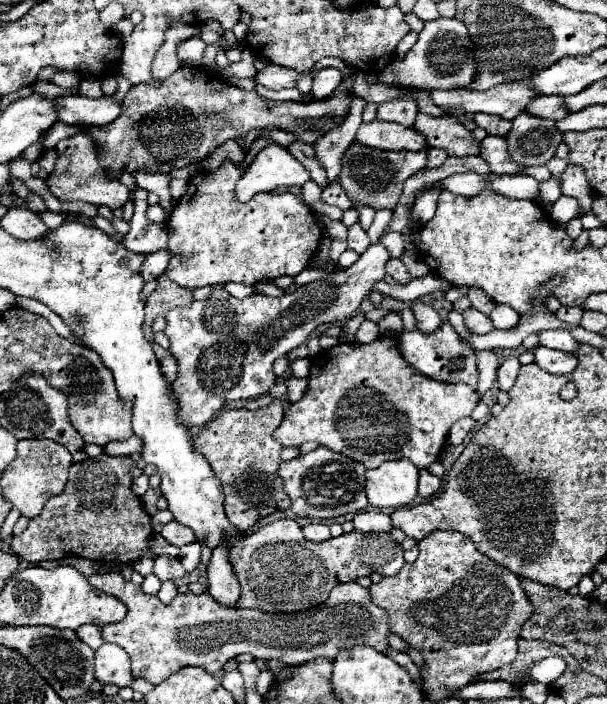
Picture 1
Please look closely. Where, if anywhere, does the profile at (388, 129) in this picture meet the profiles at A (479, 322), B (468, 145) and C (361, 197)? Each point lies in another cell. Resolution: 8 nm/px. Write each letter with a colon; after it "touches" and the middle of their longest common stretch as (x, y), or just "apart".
A: apart
B: touches (420, 135)
C: touches (388, 150)

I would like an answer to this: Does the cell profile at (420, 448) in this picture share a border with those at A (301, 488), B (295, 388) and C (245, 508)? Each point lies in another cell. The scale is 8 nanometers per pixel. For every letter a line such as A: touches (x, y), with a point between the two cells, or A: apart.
A: touches (344, 455)
B: touches (304, 393)
C: touches (274, 430)

